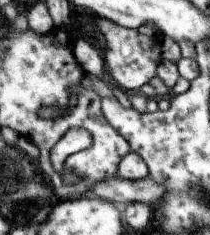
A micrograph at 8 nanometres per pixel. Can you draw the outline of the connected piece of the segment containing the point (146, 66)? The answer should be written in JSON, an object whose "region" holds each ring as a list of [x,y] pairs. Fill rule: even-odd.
{"region":[[[98,17],[98,27],[104,35],[106,49],[104,51],[104,65],[110,79],[125,89],[127,93],[138,93],[142,85],[149,83],[156,77],[156,67],[161,62],[161,40],[158,36],[148,37],[141,34],[138,29],[124,28],[116,25],[104,17]]]}

